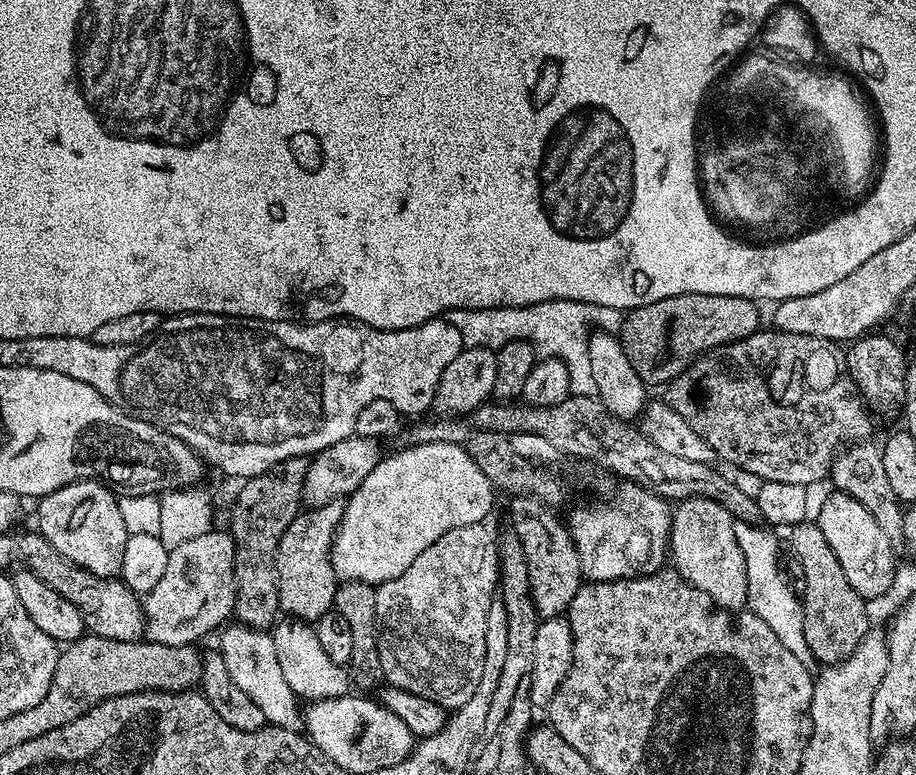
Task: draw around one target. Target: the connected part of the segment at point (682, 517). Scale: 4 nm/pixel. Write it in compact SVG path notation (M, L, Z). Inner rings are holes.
M692 496L689 500L681 500L675 505L672 513L672 534L670 537L670 564L671 567L678 573L687 584L693 584L698 590L702 590L702 594L710 594L712 601L720 608L727 608L729 610L740 610L747 605L747 568L746 558L740 546L738 546L738 538L734 536L734 518L732 515L722 507L722 505L710 498L702 498L701 496Z

